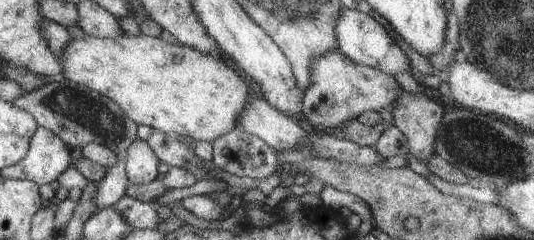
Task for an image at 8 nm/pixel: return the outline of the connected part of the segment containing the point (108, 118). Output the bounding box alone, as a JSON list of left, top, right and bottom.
[17,79,138,156]

